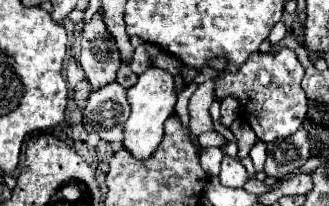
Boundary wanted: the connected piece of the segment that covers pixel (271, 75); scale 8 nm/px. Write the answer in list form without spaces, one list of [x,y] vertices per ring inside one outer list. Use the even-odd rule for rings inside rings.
[[[281,48],[275,54],[255,52],[235,74],[225,72],[225,64],[221,64],[221,60],[213,60],[213,68],[221,68],[221,76],[215,84],[215,98],[221,100],[223,96],[237,96],[241,104],[239,114],[241,118],[247,118],[259,140],[271,142],[287,138],[301,128],[307,116],[307,96],[301,88],[305,68],[293,50]]]

